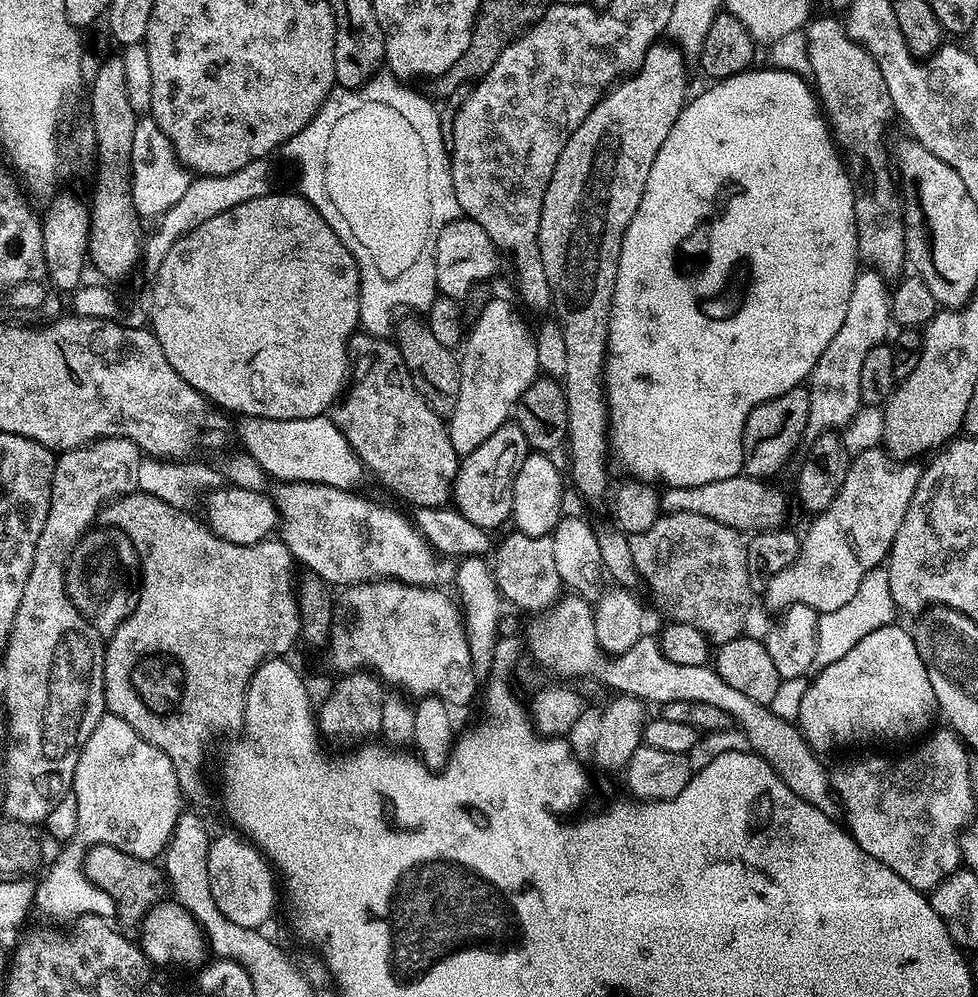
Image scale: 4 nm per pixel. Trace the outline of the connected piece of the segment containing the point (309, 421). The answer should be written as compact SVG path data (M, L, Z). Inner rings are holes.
M327 415L304 419L264 419L261 416L243 417L238 428L243 448L261 468L261 471L281 483L322 484L336 489L353 491L358 488L366 469L338 430L335 421Z

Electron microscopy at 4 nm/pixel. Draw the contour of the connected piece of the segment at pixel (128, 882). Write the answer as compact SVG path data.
M110 845L89 848L84 859L84 873L94 885L110 895L115 917L126 926L141 923L150 909L161 903L164 892L166 894L166 878L153 861L138 859Z

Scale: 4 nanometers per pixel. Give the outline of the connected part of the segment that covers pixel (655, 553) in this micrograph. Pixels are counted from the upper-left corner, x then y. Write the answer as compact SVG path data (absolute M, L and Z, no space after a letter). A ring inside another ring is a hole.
M688 512L661 514L646 530L628 536L630 555L634 558L641 581L649 584L653 594L661 596L668 603L669 610L676 615L673 617L679 623L702 630L716 646L730 642L745 631L744 623L752 608L753 581L748 574L748 549L745 541L740 541L740 536L737 529L728 528L714 518Z

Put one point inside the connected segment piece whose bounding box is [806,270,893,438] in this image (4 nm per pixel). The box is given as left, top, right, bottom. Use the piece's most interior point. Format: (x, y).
(833, 384)

